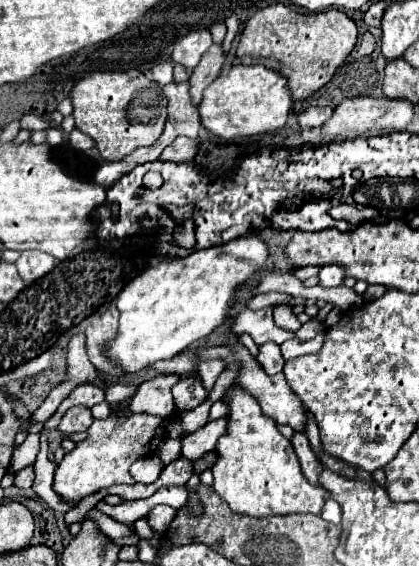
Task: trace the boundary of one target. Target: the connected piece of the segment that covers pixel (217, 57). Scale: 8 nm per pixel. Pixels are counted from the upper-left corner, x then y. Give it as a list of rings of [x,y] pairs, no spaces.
[[[214,45],[202,55],[202,61],[196,65],[194,75],[190,77],[190,93],[192,93],[192,101],[198,105],[198,101],[202,99],[202,91],[220,75],[222,63],[224,63],[226,55],[222,45]]]

